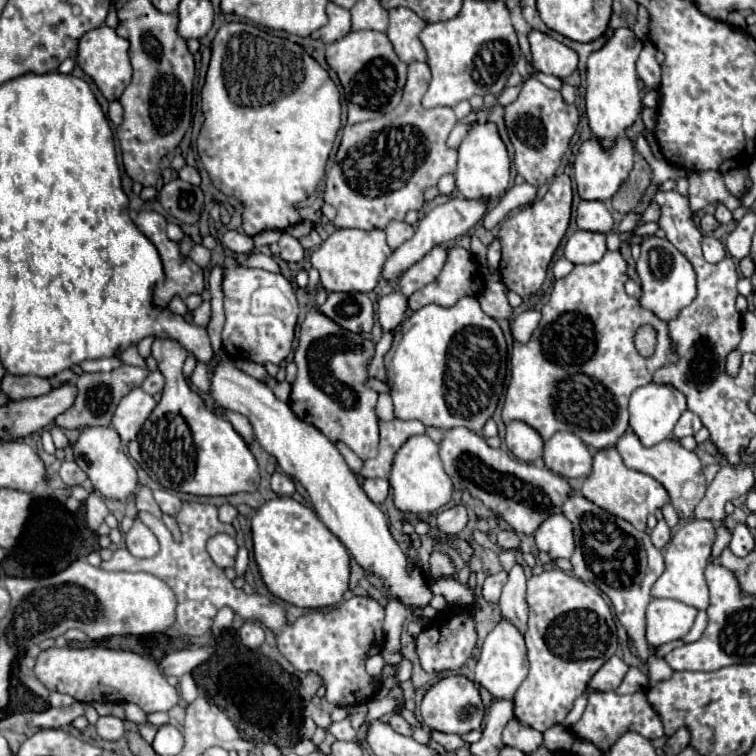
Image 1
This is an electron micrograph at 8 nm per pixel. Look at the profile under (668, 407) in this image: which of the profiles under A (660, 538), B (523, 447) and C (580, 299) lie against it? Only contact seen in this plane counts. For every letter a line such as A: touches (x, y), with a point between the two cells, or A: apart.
A: apart
B: apart
C: touches (629, 398)

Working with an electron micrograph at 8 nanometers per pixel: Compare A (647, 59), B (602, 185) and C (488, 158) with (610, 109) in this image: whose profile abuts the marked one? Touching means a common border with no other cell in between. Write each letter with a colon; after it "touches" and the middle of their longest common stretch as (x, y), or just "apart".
A: touches (635, 64)
B: touches (611, 144)
C: apart

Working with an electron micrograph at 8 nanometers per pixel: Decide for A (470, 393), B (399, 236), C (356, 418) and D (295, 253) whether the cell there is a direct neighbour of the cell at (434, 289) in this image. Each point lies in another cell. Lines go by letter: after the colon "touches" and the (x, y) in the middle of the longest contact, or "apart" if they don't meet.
A: touches (445, 306)
B: apart
C: apart
D: apart

